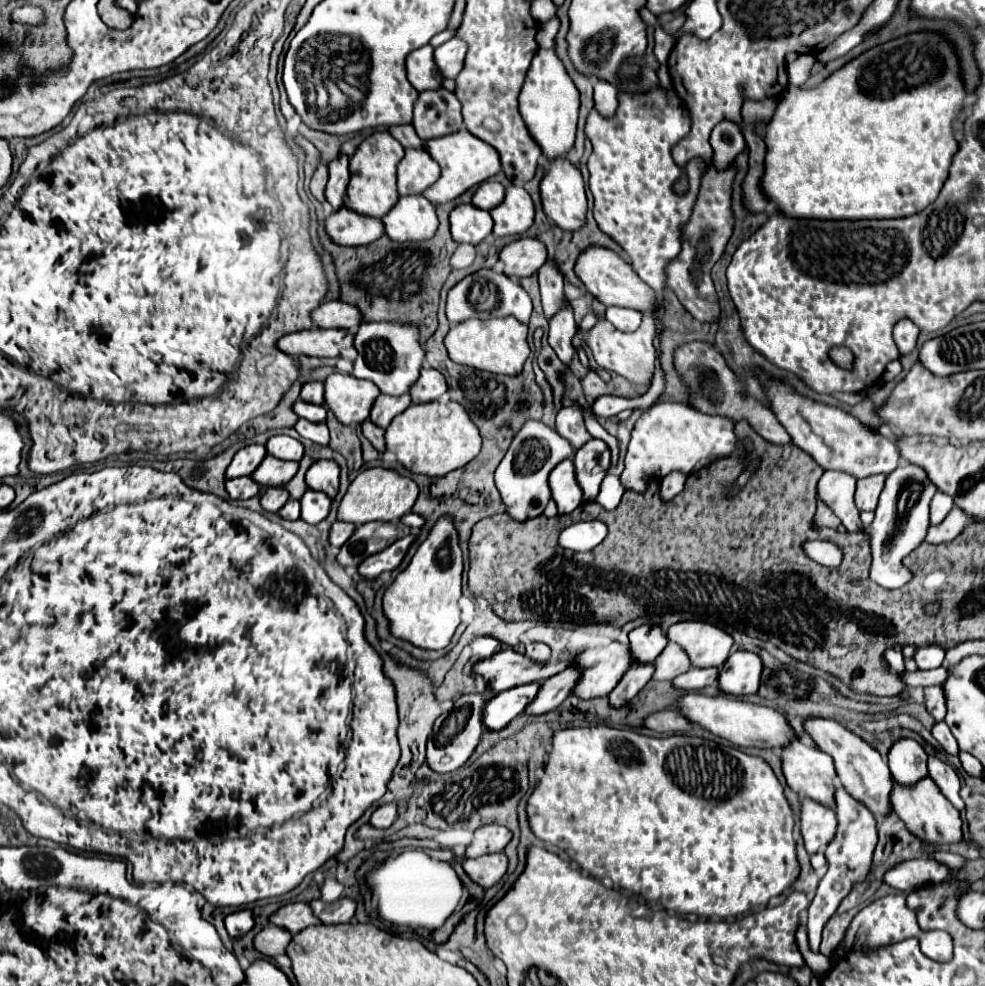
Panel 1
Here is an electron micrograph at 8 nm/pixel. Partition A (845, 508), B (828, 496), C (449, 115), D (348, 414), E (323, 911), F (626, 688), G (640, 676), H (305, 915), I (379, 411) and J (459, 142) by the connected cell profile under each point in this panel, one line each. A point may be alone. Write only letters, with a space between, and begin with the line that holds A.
A B
C
D
E
F G
H
I
J

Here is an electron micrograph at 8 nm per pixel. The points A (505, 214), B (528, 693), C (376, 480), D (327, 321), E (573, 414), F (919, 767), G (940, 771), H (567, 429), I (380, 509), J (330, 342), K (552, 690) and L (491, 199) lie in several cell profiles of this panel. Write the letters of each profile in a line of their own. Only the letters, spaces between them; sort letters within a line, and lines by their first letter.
A
B
C I
D
E H
F
G
J
K
L

